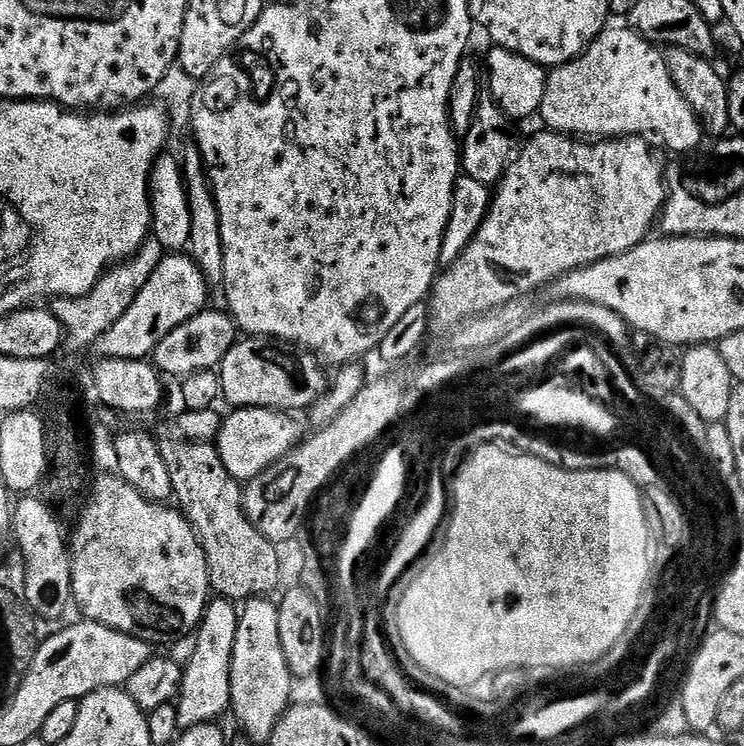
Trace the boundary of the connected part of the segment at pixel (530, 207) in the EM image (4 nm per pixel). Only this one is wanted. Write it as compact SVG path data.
M543 130L537 136L529 138L525 144L515 153L514 159L504 171L504 177L499 184L495 185L492 197L492 207L488 209L486 218L474 234L470 246L462 253L453 264L447 265L437 275L436 282L432 286L430 293L430 320L433 325L440 328L455 329L474 316L483 316L486 312L503 309L511 300L516 300L519 296L524 296L527 292L532 292L535 288L540 288L543 284L551 285L553 282L573 272L579 268L585 268L591 264L597 264L600 260L605 260L611 256L617 256L623 252L629 252L634 246L644 243L649 239L648 232L657 223L658 217L666 203L666 180L664 184L664 164L652 153L652 148L647 139L638 136L621 135L619 138L600 138L595 142L589 142L584 138L577 138L572 134L565 134L560 130Z

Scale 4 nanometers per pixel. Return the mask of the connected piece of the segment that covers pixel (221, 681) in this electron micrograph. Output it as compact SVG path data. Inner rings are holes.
M225 598L213 599L204 609L204 618L194 633L196 645L192 648L192 657L189 658L188 664L186 660L183 665L184 677L180 683L178 697L178 722L181 729L219 721L219 716L229 711L234 695L234 689L230 686L230 670L239 621L237 605Z

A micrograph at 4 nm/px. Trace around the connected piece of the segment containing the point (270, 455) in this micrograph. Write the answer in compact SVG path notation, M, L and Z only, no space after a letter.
M238 408L229 413L229 416L223 417L220 434L214 443L226 470L238 481L253 480L301 443L300 424L292 417L295 415L287 411L275 408Z

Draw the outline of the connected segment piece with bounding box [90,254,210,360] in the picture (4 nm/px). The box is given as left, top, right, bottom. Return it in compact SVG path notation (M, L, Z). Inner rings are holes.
M168 254L153 270L149 280L135 298L122 318L114 323L112 329L107 330L92 344L91 351L97 352L97 357L118 358L131 357L132 360L143 360L151 357L156 351L158 342L170 334L182 322L194 318L198 313L205 311L210 285L202 274L195 260L188 254Z

